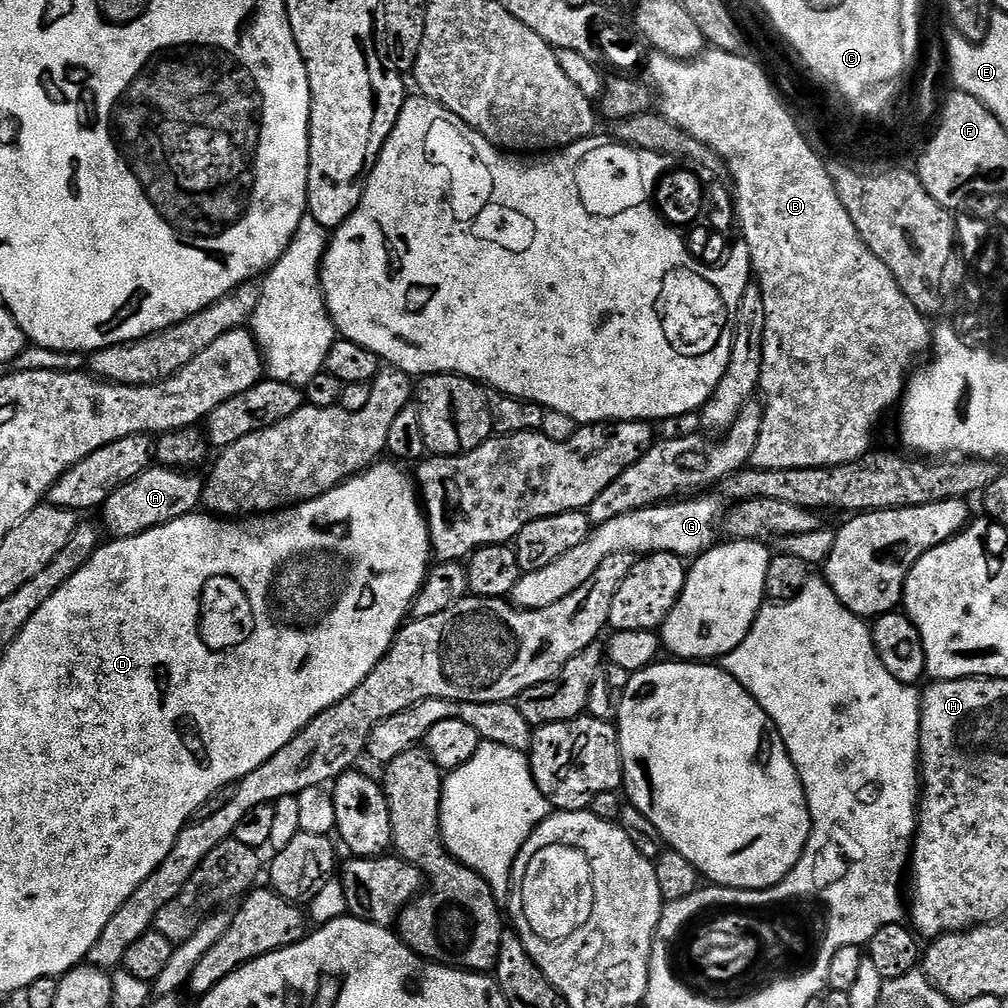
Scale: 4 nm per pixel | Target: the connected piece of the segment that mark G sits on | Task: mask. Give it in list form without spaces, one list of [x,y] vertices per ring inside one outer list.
[[[704,494],[699,496],[702,497],[698,500],[682,498],[677,502],[661,502],[652,505],[651,508],[639,508],[630,514],[622,514],[622,518],[612,518],[610,522],[593,527],[586,542],[574,546],[574,550],[570,550],[569,553],[562,554],[556,562],[549,564],[545,569],[523,573],[511,594],[513,603],[517,607],[526,609],[545,609],[546,606],[552,606],[554,603],[560,602],[562,598],[568,597],[574,590],[578,590],[578,586],[586,586],[586,582],[590,582],[590,578],[594,578],[594,570],[598,570],[598,566],[602,566],[602,562],[606,562],[606,558],[611,558],[613,554],[632,554],[637,558],[643,558],[651,556],[653,552],[665,552],[675,556],[695,558],[707,552],[717,543],[716,532],[718,536],[722,508],[720,512],[720,504],[714,497],[704,497]]]

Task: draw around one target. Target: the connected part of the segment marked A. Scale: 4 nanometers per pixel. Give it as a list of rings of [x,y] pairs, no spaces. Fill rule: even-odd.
[[[153,466],[138,474],[138,478],[118,486],[118,490],[106,498],[102,509],[103,527],[106,532],[108,527],[109,537],[125,540],[183,516],[193,515],[201,507],[206,483],[203,475],[196,475],[200,474],[192,470]]]

